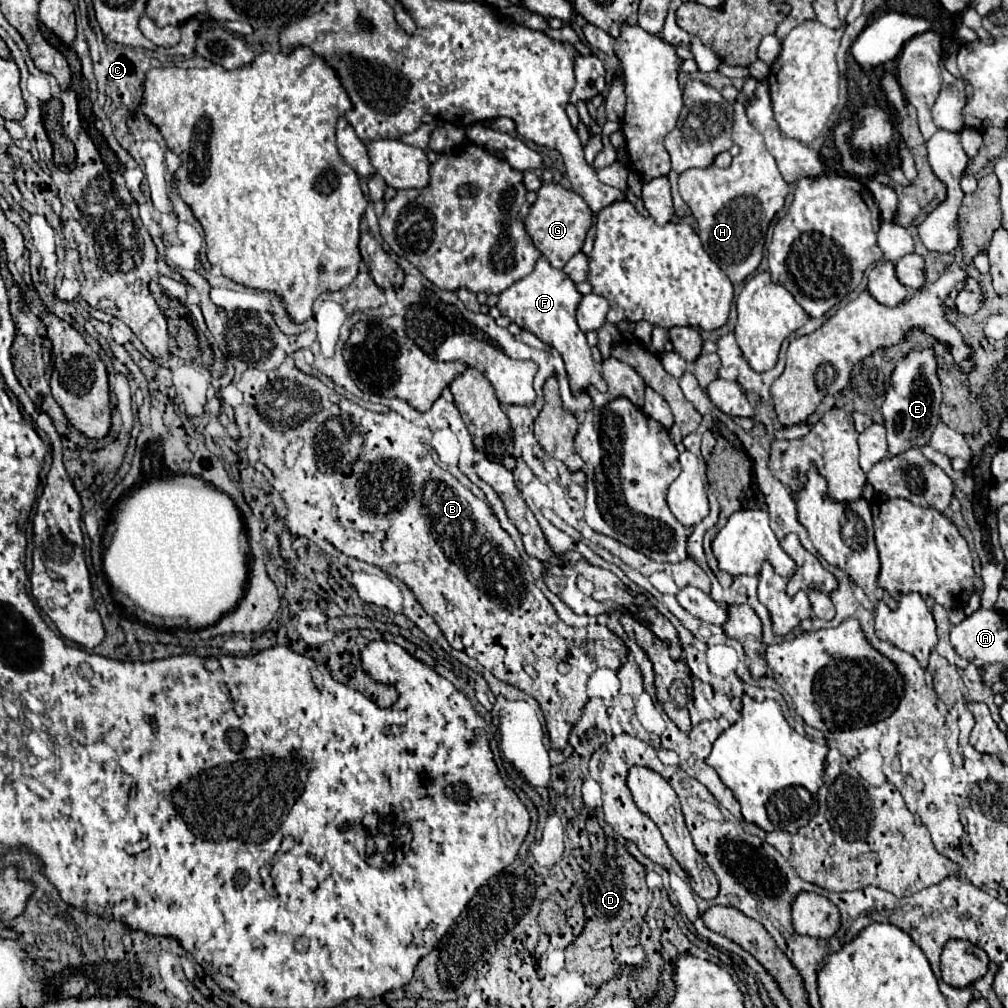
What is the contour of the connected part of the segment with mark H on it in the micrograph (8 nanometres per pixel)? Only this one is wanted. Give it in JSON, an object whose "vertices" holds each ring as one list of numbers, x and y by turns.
{"vertices":[[724,87,722,97,734,103,734,131,732,139,740,145,740,155,732,159,728,169,708,167,708,169,686,169,680,173,678,187,682,199,692,209,698,221,698,235,704,249,714,263,728,275,728,279,738,285,748,275,756,271,764,257,764,235,768,223,784,207,784,197,788,193,788,183,780,177,774,157,764,149,762,135,748,123,742,103,736,101,736,87]]}

